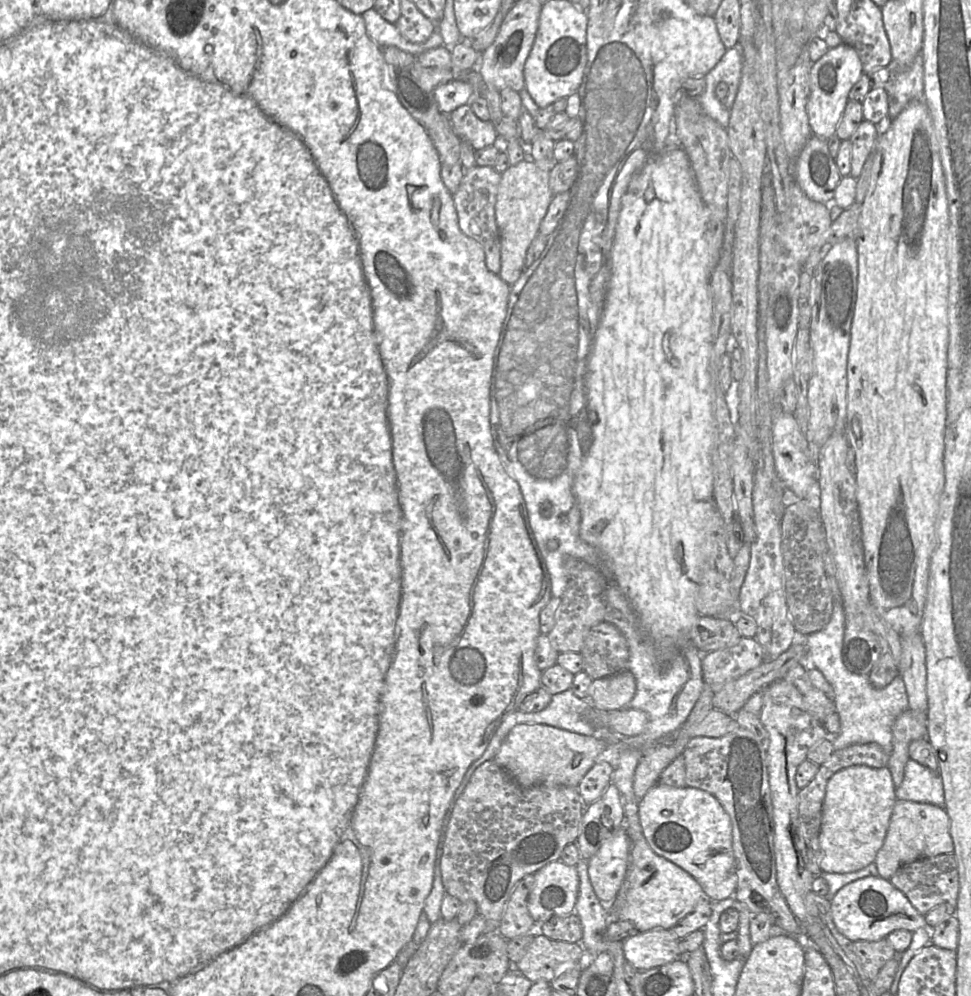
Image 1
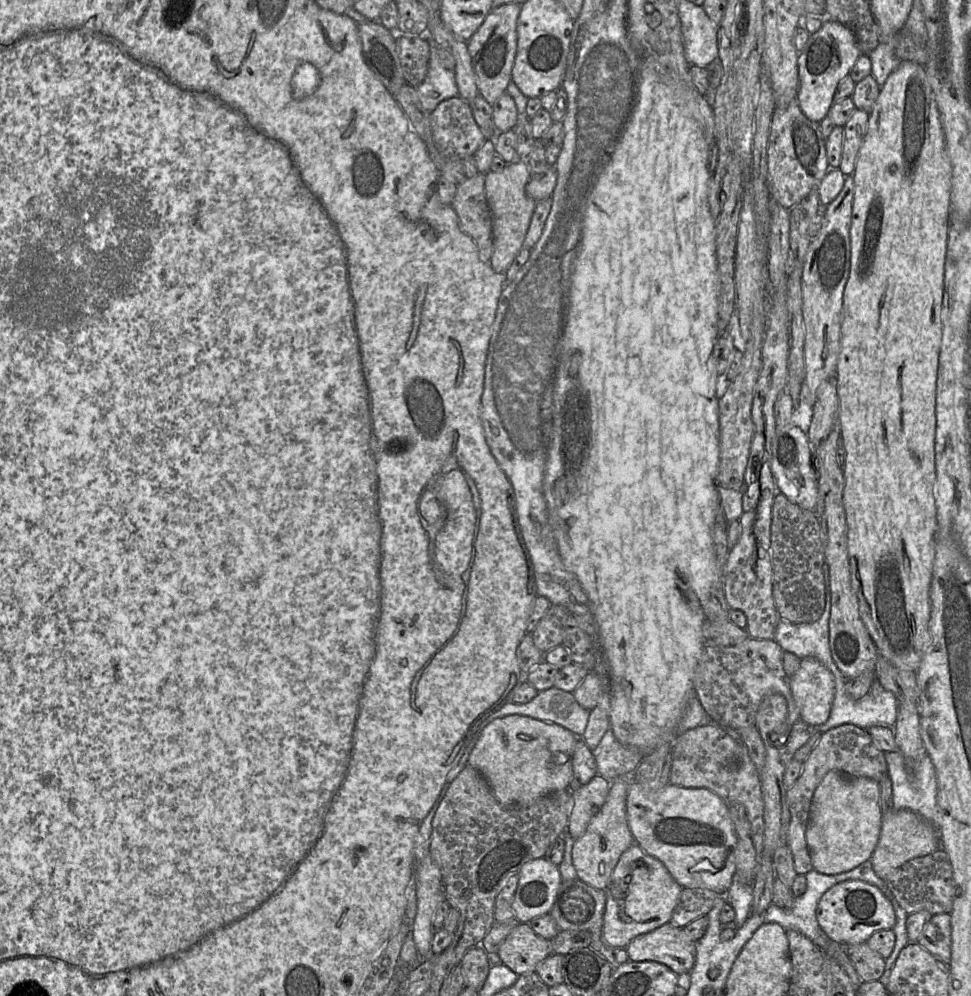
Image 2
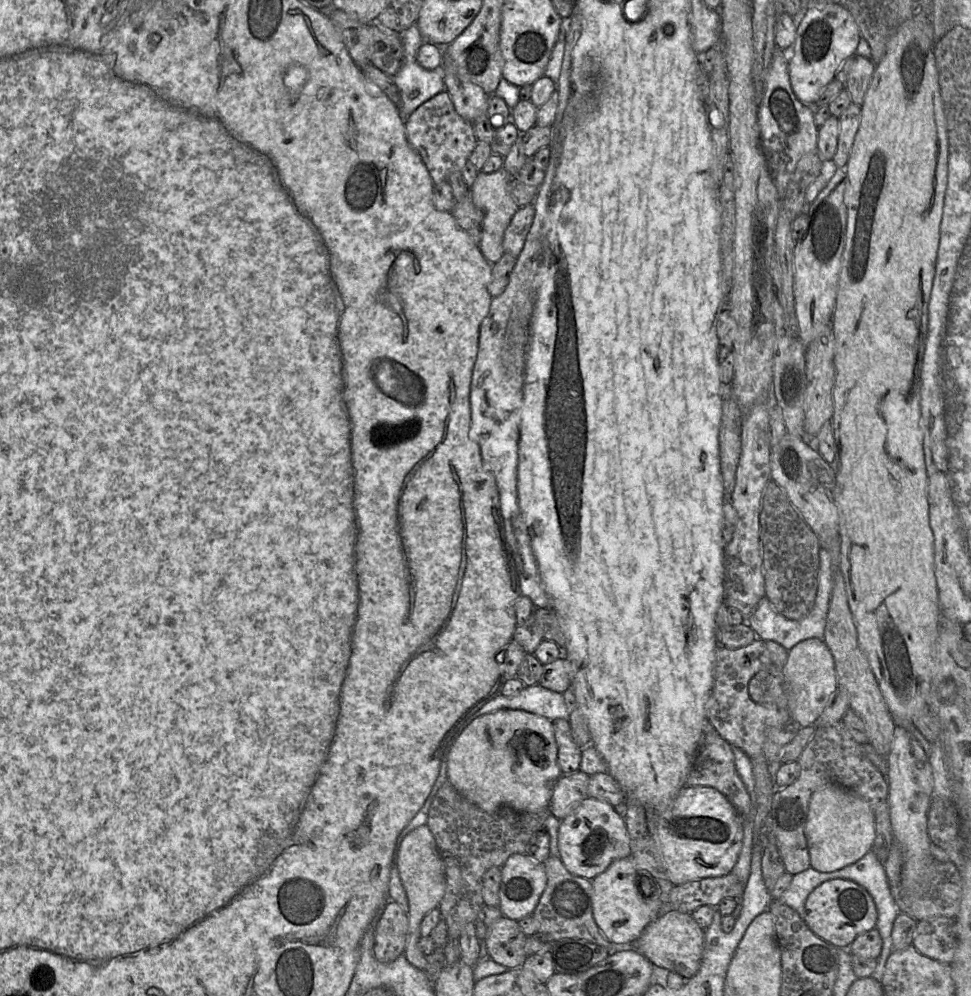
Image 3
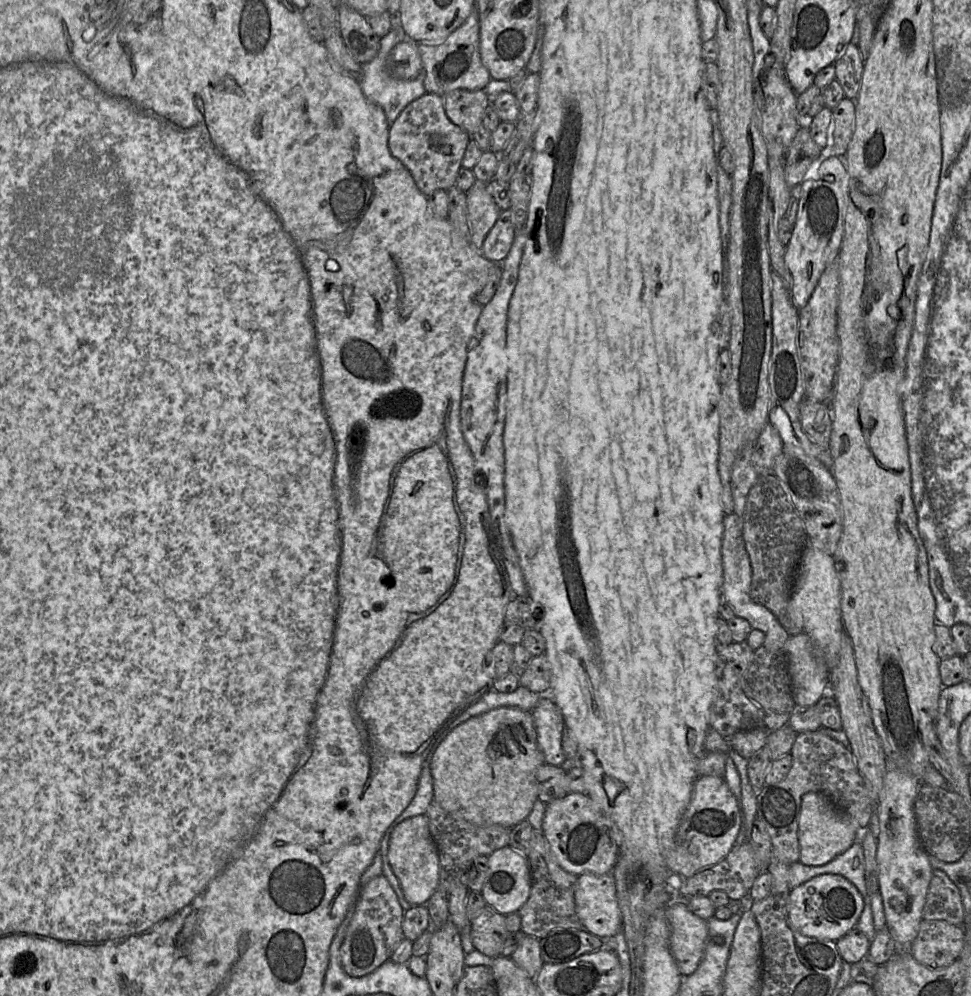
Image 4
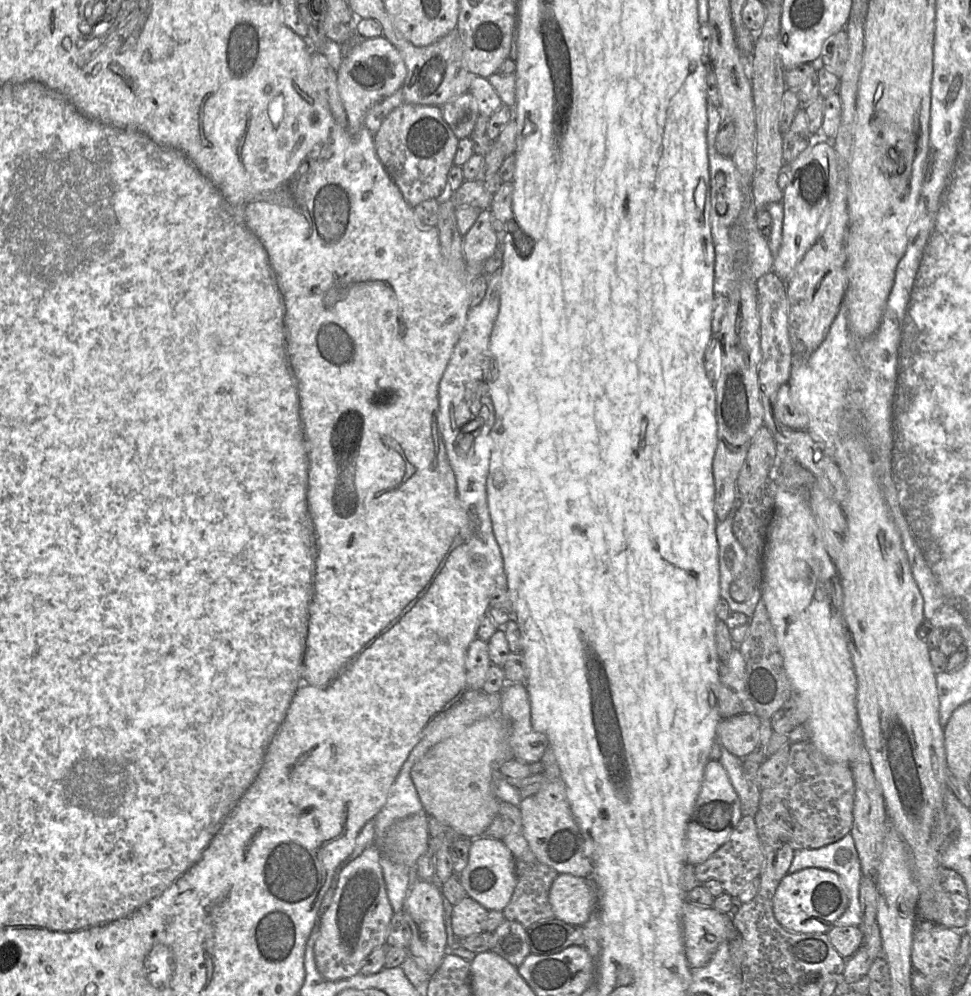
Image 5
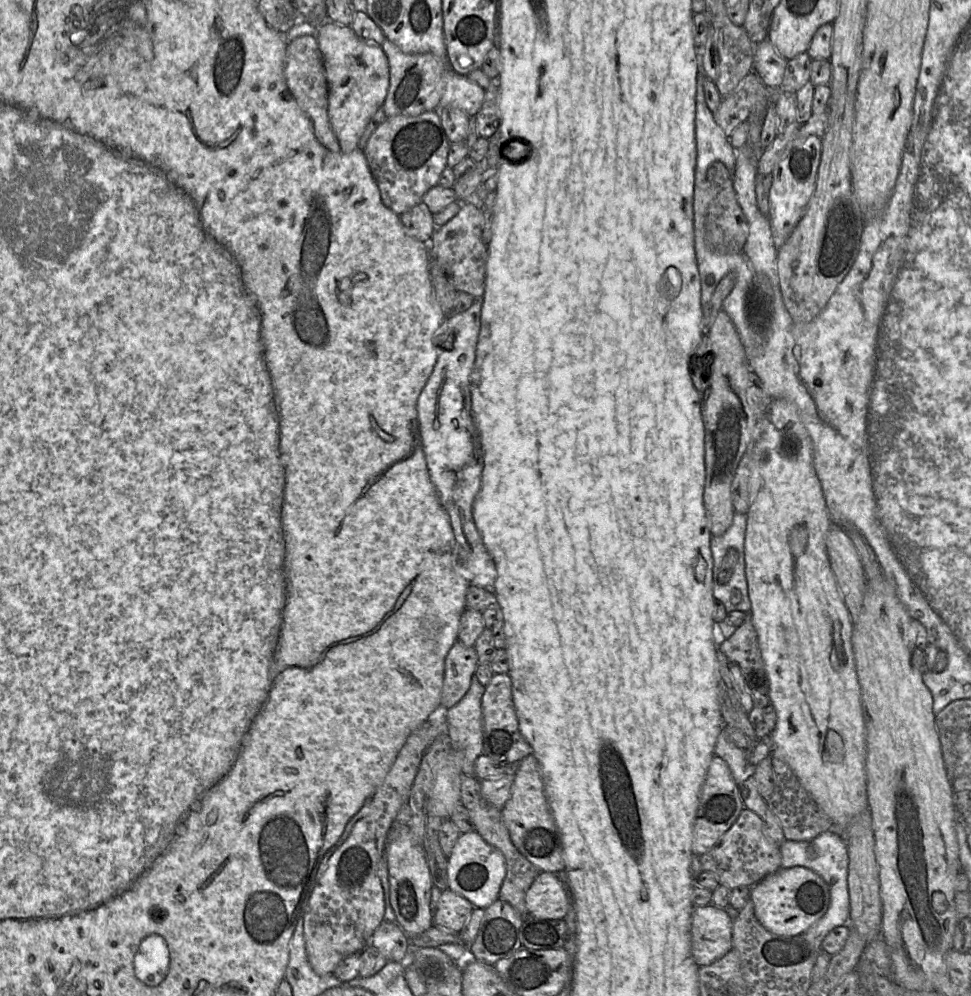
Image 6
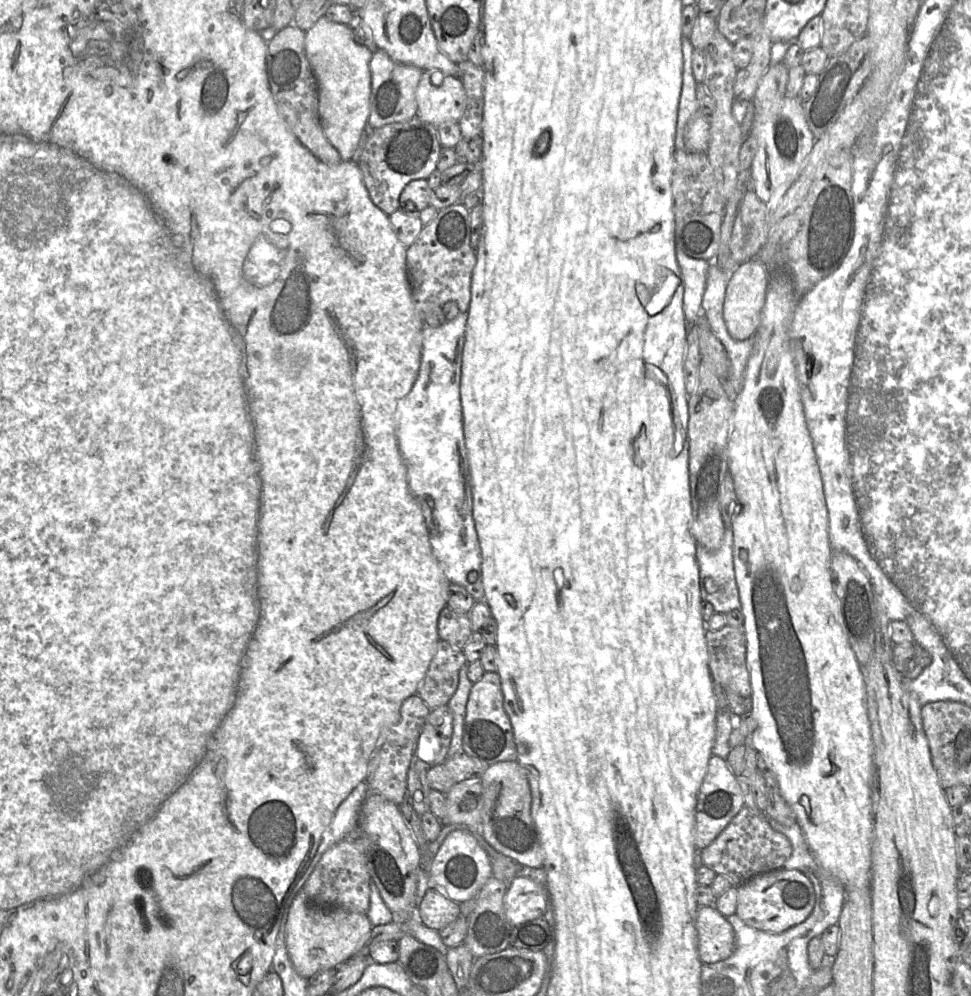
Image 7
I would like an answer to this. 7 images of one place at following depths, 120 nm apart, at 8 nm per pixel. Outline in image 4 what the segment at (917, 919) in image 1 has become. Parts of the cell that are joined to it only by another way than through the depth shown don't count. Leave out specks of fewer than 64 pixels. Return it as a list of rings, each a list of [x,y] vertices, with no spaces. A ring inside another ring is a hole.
[[[822,874],[790,890],[787,916],[790,925],[799,933],[837,941],[855,928],[864,905],[864,897],[843,876]]]

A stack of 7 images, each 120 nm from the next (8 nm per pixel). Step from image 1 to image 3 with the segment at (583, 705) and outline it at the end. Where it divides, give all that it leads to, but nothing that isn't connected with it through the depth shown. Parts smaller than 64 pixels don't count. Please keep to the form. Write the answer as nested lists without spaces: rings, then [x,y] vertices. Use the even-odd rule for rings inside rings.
[[[540,685],[526,686],[520,694],[506,697],[498,694],[483,704],[469,716],[477,716],[487,711],[508,709],[524,710],[553,722],[556,719],[569,720],[570,709],[562,693],[554,692]]]

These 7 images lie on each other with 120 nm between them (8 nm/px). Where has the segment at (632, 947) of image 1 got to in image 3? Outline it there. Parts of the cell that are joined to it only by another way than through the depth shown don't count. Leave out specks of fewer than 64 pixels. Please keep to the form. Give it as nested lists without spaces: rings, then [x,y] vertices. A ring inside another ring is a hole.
[[[665,909],[635,941],[634,949],[653,965],[677,973],[688,980],[700,968],[704,948],[704,933],[705,930],[696,923],[691,914]]]

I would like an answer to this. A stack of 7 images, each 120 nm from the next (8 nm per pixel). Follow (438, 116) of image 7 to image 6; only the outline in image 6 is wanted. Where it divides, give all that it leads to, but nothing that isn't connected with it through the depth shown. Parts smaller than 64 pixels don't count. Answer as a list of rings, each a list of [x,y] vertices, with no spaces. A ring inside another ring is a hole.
[[[448,68],[443,74],[443,93],[439,108],[452,107],[473,117],[481,108],[485,89]]]

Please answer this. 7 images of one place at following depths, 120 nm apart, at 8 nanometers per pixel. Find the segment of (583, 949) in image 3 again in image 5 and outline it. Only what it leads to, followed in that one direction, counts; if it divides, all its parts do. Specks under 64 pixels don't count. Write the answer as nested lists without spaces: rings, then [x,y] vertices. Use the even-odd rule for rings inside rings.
[[[556,918],[544,919],[526,928],[531,952],[538,955],[557,954],[569,946],[584,947],[583,927]]]

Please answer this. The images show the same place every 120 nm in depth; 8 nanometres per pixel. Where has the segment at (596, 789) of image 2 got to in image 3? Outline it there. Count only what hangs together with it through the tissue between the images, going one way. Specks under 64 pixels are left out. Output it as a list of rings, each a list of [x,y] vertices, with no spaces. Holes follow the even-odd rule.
[[[584,772],[562,774],[554,785],[548,810],[558,820],[572,814],[588,796],[590,775]]]

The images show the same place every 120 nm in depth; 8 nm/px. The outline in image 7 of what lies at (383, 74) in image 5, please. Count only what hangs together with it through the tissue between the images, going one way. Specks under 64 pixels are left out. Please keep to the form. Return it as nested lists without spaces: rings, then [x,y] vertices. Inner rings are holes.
[[[324,16],[304,32],[306,57],[317,83],[318,111],[325,136],[337,149],[342,161],[350,161],[368,121],[371,93],[370,61],[373,53],[354,41],[348,25],[332,22]]]

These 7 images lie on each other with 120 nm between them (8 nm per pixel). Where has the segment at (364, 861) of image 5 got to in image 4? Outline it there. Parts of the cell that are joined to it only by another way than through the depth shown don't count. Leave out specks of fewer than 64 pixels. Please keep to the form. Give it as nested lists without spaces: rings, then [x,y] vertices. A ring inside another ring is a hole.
[[[384,875],[363,884],[358,897],[337,932],[343,933],[339,954],[341,967],[351,977],[368,975],[389,961],[404,940],[402,931],[404,910]]]

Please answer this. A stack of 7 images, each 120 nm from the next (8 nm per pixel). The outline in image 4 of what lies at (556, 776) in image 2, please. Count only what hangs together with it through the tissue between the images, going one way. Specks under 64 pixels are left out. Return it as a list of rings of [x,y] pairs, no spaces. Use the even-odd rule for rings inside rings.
[[[512,707],[493,709],[477,716],[465,718],[455,724],[450,731],[440,741],[438,741],[433,748],[430,749],[426,761],[430,762],[430,771],[433,780],[433,799],[453,817],[483,827],[494,825],[512,827],[527,819],[534,807],[534,804],[539,800],[538,786],[535,781],[535,772],[541,765],[547,764],[537,743],[537,733],[531,712]]]

